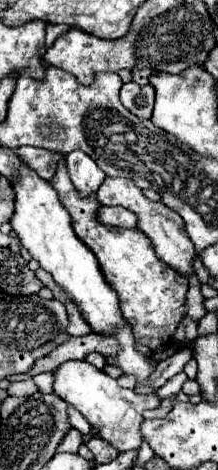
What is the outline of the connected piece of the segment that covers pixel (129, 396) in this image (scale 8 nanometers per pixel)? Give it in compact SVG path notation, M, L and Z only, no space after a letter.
M67 361L53 371L53 393L63 401L71 403L93 427L99 427L99 437L109 441L117 451L137 449L143 441L139 425L143 423L141 413L145 409L157 409L161 399L157 395L137 395L131 389L119 387L119 383L107 373L99 371L87 361Z

